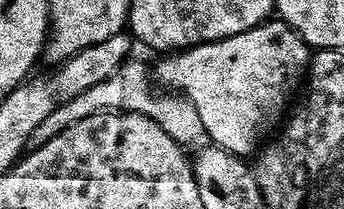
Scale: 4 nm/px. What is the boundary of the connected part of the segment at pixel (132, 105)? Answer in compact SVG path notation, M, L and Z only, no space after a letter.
M135 61L123 62L121 68L117 68L117 72L113 72L113 76L109 76L109 80L101 80L101 84L93 84L91 90L81 92L78 96L73 96L73 100L65 100L65 104L53 108L53 112L49 112L49 116L45 116L45 120L41 120L41 124L37 124L37 128L33 128L33 136L29 136L27 141L28 147L31 150L41 148L41 144L53 140L53 136L65 132L65 128L85 120L85 116L124 110L149 116L154 122L161 124L161 128L165 128L165 132L169 132L169 136L173 136L173 140L177 144L195 142L198 138L202 139L204 137L203 125L195 105L188 98L182 96L168 96L163 92L154 94L151 91L153 82L149 77L149 66Z

